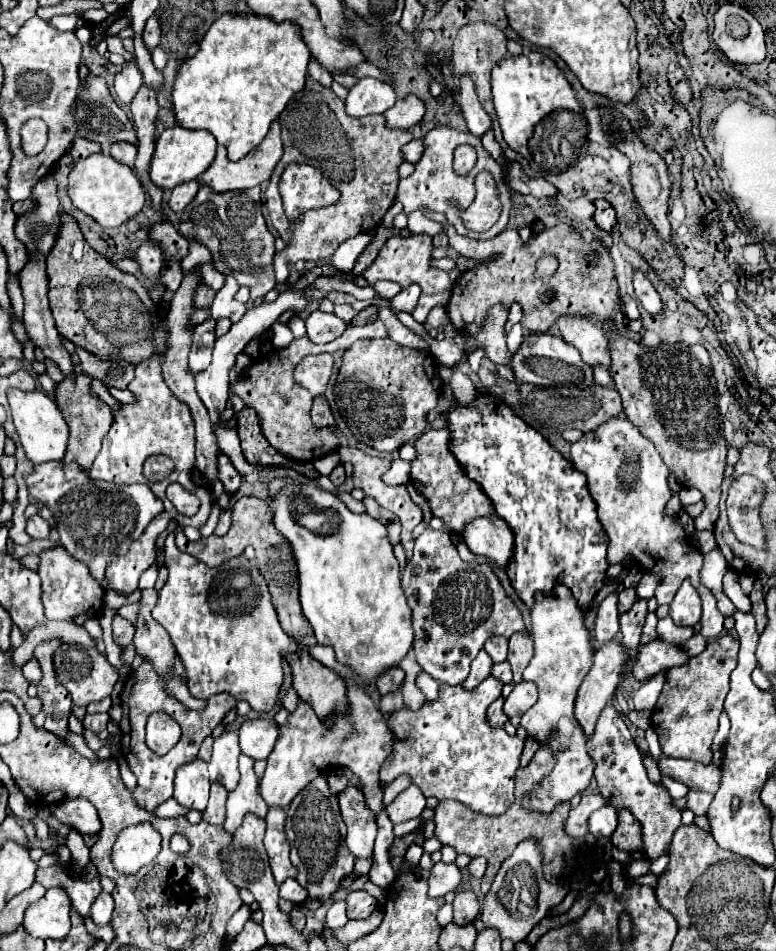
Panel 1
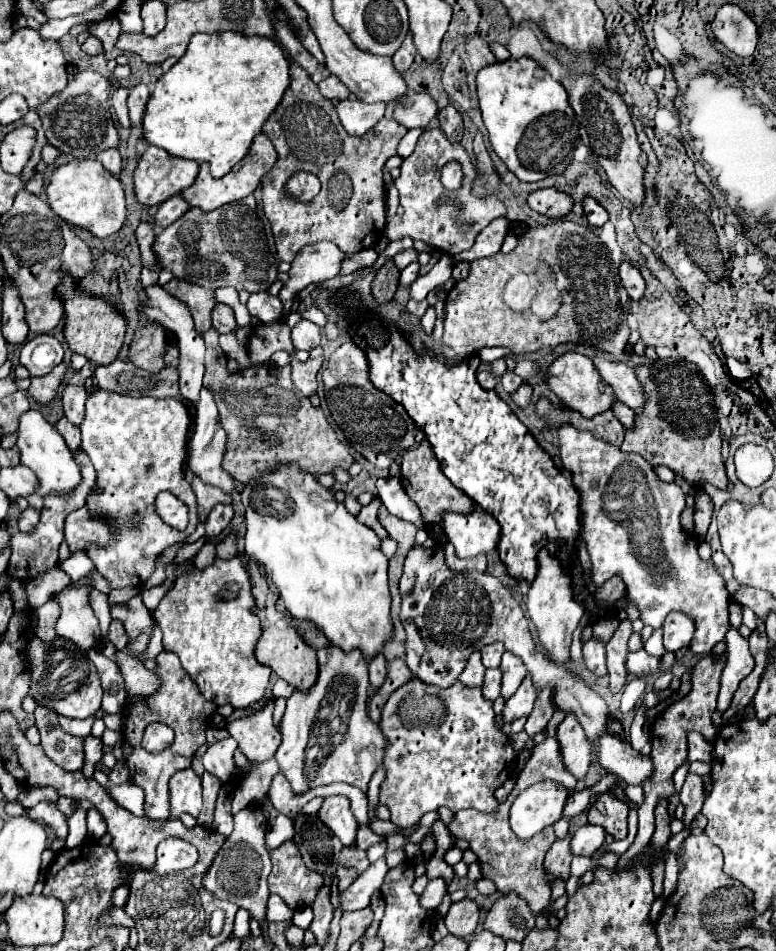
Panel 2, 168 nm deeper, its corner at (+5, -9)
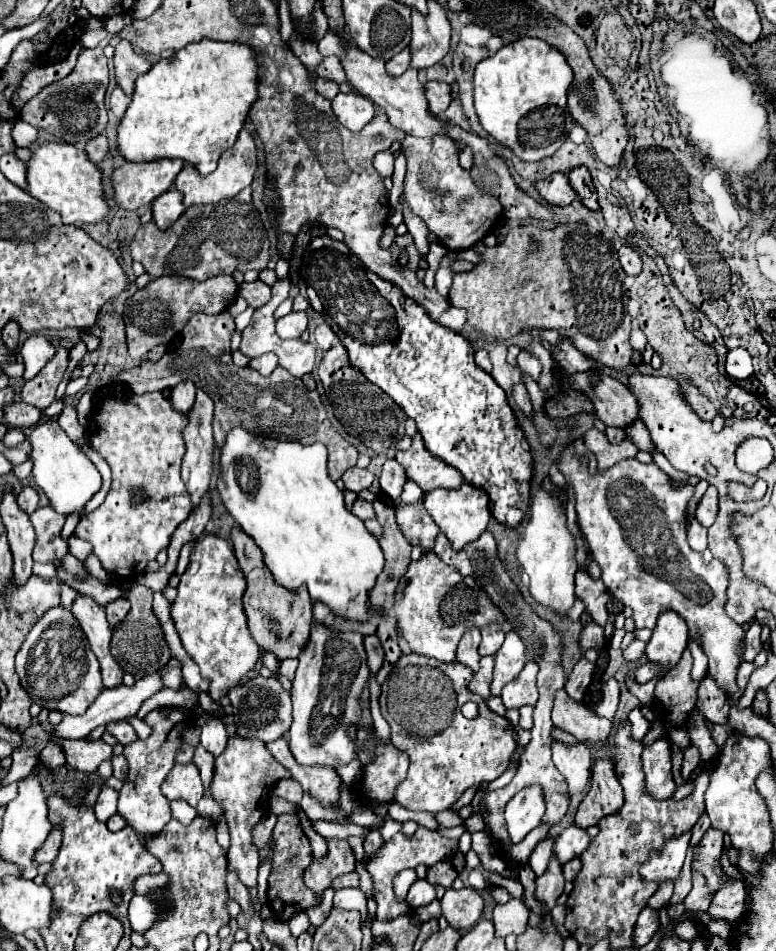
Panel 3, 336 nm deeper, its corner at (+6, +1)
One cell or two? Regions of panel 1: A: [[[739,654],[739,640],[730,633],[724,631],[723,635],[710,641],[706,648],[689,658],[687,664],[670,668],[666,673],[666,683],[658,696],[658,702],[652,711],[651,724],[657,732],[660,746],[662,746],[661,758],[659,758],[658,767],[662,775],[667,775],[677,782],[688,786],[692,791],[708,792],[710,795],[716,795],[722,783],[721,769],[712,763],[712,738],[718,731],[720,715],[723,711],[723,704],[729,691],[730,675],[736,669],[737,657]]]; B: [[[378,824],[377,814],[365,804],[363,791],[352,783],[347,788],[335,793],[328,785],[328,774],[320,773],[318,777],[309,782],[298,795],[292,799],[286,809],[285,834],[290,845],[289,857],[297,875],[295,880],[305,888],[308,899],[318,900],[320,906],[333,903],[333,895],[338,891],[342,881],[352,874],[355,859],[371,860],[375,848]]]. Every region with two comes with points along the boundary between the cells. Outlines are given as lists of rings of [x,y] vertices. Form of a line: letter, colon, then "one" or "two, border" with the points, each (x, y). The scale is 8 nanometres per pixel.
A: two, border (662, 755), (687, 759), (711, 763)
B: two, border (338, 793), (339, 815), (345, 826), (344, 842), (355, 858)

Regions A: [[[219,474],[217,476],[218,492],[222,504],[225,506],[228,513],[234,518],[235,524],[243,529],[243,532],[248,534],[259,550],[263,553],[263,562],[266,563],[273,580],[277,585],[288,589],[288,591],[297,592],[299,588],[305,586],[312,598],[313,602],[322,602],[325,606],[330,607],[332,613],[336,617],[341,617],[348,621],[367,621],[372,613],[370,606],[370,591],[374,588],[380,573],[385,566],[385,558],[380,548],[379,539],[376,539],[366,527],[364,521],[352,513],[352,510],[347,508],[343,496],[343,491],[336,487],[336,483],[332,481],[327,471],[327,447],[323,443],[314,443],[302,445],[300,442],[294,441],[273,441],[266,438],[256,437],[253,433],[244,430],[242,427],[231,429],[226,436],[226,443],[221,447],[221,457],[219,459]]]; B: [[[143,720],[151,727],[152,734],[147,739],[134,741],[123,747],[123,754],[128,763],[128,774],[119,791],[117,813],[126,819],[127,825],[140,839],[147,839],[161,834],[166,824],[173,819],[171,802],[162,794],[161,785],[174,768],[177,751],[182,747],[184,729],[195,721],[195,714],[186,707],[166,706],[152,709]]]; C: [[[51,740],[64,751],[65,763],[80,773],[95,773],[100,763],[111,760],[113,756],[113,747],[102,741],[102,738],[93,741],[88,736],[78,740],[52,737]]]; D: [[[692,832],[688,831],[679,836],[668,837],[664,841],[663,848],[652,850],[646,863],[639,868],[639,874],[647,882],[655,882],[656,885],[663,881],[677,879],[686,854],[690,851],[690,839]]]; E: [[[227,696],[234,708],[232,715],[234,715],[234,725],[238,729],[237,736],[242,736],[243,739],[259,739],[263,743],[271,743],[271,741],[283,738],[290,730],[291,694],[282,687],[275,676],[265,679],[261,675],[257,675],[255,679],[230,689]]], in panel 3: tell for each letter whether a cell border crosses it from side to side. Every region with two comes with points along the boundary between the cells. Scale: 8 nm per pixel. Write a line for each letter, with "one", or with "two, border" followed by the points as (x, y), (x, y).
A: one
B: one
C: one
D: one
E: one

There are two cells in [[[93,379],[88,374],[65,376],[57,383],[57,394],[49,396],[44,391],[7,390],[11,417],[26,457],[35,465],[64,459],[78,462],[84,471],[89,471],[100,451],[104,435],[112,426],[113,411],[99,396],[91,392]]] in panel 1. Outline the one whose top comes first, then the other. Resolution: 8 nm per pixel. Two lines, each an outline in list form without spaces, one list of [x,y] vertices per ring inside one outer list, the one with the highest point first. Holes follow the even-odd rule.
[[[76,374],[65,376],[65,380],[57,383],[57,394],[55,401],[66,419],[69,427],[69,438],[67,450],[64,455],[64,462],[78,462],[84,471],[89,471],[96,455],[100,451],[104,435],[112,426],[113,411],[107,403],[99,396],[91,392],[93,379],[88,374]]]
[[[17,388],[7,390],[11,417],[26,457],[35,465],[64,458],[69,438],[69,427],[58,407],[55,397],[44,391],[23,391]]]

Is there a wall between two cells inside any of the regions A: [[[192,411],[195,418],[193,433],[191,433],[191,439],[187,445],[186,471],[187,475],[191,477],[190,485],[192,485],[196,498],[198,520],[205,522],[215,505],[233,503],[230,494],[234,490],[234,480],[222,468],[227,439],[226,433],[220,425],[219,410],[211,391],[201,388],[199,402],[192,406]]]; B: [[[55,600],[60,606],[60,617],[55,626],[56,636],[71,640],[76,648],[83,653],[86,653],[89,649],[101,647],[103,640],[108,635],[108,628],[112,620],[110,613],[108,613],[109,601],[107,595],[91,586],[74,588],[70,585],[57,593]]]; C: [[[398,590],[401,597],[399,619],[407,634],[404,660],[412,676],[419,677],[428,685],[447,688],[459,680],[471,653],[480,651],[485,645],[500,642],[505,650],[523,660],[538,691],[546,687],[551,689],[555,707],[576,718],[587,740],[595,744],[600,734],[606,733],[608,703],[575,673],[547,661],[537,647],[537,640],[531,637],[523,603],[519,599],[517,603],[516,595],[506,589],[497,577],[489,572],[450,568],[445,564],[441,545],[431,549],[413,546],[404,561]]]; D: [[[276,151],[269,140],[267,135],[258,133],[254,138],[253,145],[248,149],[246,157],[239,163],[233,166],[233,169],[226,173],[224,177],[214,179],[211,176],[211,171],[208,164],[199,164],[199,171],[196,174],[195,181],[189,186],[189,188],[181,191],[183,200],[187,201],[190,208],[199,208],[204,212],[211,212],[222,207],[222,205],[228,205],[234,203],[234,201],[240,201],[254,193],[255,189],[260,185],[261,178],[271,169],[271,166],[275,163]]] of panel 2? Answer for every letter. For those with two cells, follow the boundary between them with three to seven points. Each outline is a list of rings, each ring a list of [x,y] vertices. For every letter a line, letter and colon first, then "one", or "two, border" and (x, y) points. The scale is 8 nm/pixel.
A: two, border (191, 478), (197, 478), (229, 494)
B: two, border (92, 588), (88, 592), (88, 602), (97, 618), (103, 639)
C: one
D: one

